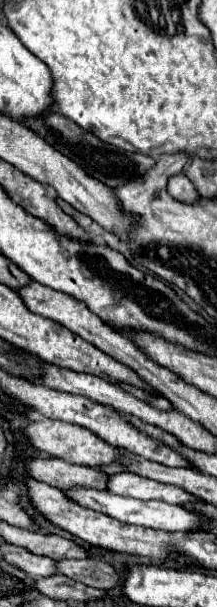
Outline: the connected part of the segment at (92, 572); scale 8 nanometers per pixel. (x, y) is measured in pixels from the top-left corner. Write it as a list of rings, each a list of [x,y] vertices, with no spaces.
[[[97,559],[57,561],[57,573],[63,573],[65,577],[71,577],[79,583],[85,583],[95,589],[105,589],[105,591],[121,583],[119,573],[105,561],[97,561]]]

